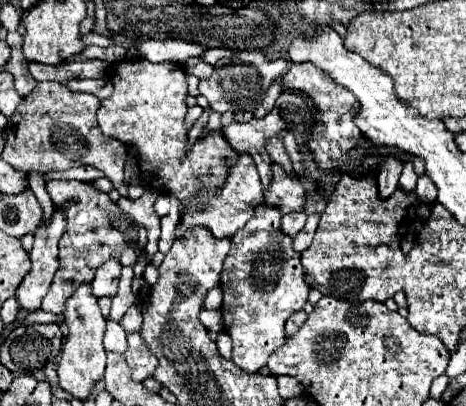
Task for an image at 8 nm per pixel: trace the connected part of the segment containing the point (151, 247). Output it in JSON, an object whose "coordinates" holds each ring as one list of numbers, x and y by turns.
{"coordinates":[[146,188,146,192,138,200,122,196,116,202,120,206,120,210,130,214,138,224,142,224,146,228,146,232,148,232,148,244,146,244,148,262,154,256,154,252,158,252,158,240,160,240,160,218,154,212,154,200,156,198,158,198,158,190]]}

